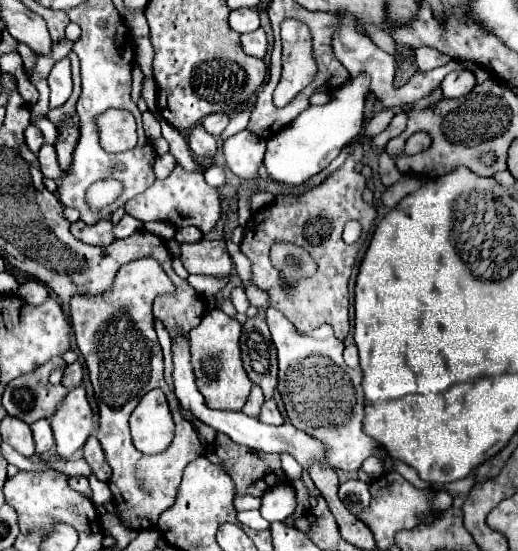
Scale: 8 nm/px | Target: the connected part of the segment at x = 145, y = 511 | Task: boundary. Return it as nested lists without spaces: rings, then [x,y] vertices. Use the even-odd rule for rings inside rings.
[[[138,258],[124,264],[114,280],[114,286],[106,294],[86,298],[74,296],[70,300],[70,320],[78,342],[78,348],[90,370],[94,394],[98,394],[100,428],[98,440],[106,454],[106,462],[112,468],[108,488],[112,502],[120,510],[120,518],[128,522],[132,530],[154,528],[158,516],[176,502],[182,470],[188,462],[204,454],[204,448],[192,428],[178,412],[178,400],[164,382],[162,350],[154,332],[152,304],[158,294],[174,294],[174,284],[166,276],[164,268],[154,258]],[[160,388],[166,394],[170,412],[174,416],[176,432],[172,444],[154,456],[142,454],[134,448],[128,428],[130,412],[136,408],[140,398],[150,390]],[[140,480],[146,482],[146,492],[140,488]]]

